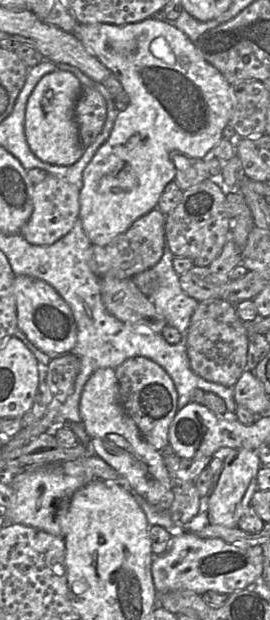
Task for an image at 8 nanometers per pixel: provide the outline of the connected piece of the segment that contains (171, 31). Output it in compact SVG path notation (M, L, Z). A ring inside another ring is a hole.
M152 17L139 22L115 25L110 23L81 24L77 23L72 32L82 44L93 54L111 73L121 82L124 91L129 97L129 104L126 109L120 111L113 126L113 130L107 141L98 149L91 162L83 172L83 186L80 190L80 213L79 219L82 222L85 234L93 245L105 246L115 237L124 233L141 216L157 208L158 201L167 186L175 181L176 168L172 161L172 155L175 153L183 154L190 158L199 158L204 161L212 156L212 149L223 138L222 132L233 112L234 91L222 73L210 64L199 52L196 43L193 43L181 30L175 27L172 22L156 20Z

